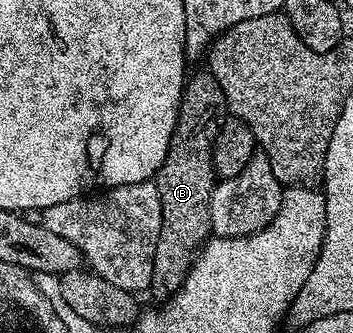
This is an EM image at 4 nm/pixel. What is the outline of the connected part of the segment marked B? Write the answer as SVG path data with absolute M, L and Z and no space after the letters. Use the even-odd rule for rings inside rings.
M202 70L189 77L182 86L182 101L178 107L176 118L176 130L172 130L172 142L168 146L168 154L160 166L156 183L160 194L160 210L162 221L160 222L160 238L156 238L156 254L152 258L152 282L149 291L154 292L155 301L165 302L178 291L178 287L184 282L184 278L190 273L190 267L202 245L211 239L210 215L208 214L208 202L212 198L212 190L216 183L214 175L214 143L218 128L222 124L228 109L224 90L220 90L220 82L208 70Z

